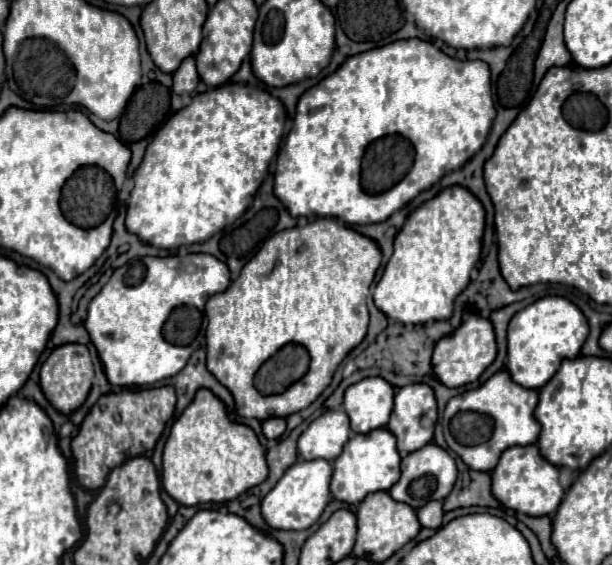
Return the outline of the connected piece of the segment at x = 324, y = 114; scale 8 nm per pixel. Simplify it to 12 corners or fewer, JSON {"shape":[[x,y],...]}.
{"shape":[[421,39],[301,95],[273,193],[383,223],[485,145],[487,63]]}

